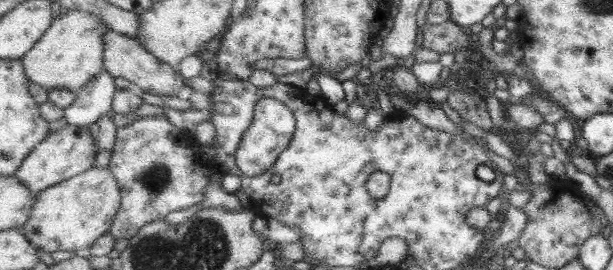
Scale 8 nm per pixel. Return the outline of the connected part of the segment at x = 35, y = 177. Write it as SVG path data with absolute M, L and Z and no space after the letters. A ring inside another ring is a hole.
M68 124L65 128L50 133L49 137L33 150L33 153L25 159L21 170L17 171L16 177L37 198L41 192L94 169L93 165L97 161L98 153L99 145L93 137L91 126Z

